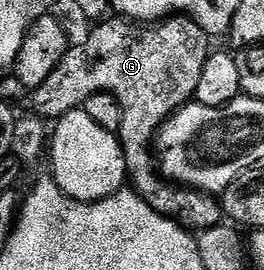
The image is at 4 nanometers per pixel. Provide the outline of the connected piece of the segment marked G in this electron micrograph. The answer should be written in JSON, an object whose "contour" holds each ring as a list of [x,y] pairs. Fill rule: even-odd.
{"contour":[[[112,16],[101,21],[88,34],[88,39],[81,46],[69,45],[66,56],[62,56],[62,64],[54,68],[54,72],[42,85],[31,91],[32,106],[37,115],[47,115],[47,110],[56,106],[56,94],[80,94],[87,96],[106,92],[112,94],[118,104],[122,104],[122,128],[119,132],[120,147],[124,150],[124,159],[128,169],[127,181],[138,197],[146,200],[154,212],[172,219],[189,232],[209,230],[221,225],[222,206],[213,195],[203,194],[201,190],[192,190],[188,186],[181,186],[168,181],[158,169],[157,159],[154,157],[153,142],[160,126],[173,112],[187,106],[196,97],[198,80],[202,77],[202,68],[206,64],[210,53],[210,35],[201,28],[195,20],[187,16],[169,16],[158,22],[145,24],[129,20],[123,16]]]}

